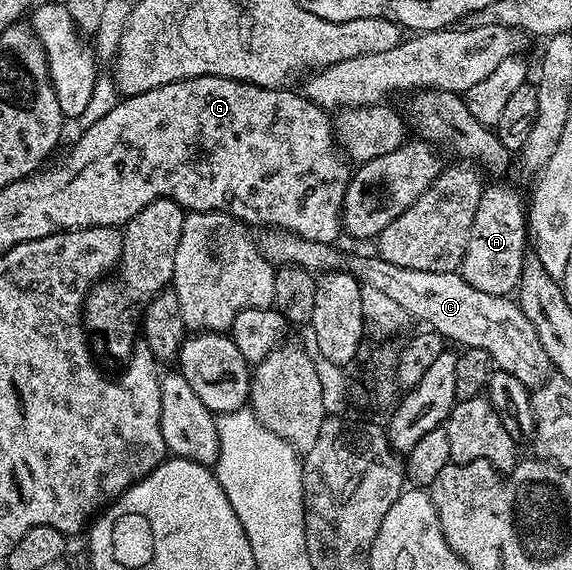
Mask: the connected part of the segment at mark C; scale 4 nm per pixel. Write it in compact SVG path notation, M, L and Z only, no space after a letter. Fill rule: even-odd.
M270 227L265 233L266 238L261 238L260 248L271 265L299 265L315 275L330 273L334 269L350 273L362 286L367 285L396 299L396 303L400 303L413 320L415 317L418 321L427 321L430 324L427 326L447 342L459 341L459 346L488 351L501 372L516 375L516 379L527 387L543 385L551 376L548 353L517 300L478 291L458 271L412 271L410 267L396 267L396 263L388 263L377 255L365 257L362 253L345 253L338 249L337 244L316 243L298 233L289 233L287 229Z

